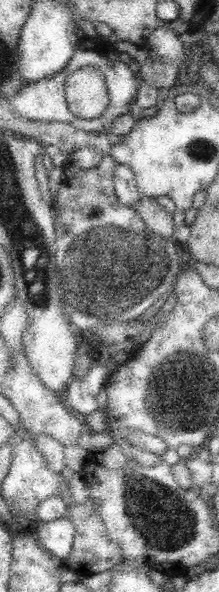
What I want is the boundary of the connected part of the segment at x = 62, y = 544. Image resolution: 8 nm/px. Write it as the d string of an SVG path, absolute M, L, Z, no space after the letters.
M60 517L54 520L37 523L34 527L38 533L37 543L52 556L60 559L61 566L68 559L73 548L75 526L70 517Z

